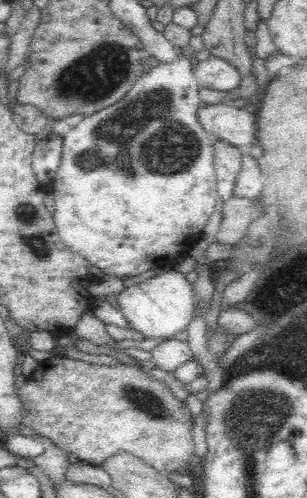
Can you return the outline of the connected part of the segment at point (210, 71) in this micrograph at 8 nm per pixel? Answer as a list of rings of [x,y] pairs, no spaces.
[[[213,57],[203,61],[203,63],[197,63],[195,67],[195,79],[197,79],[197,85],[203,89],[219,89],[219,91],[227,91],[227,89],[237,89],[241,85],[241,77],[237,75],[235,67],[225,63],[223,59],[219,57]]]

